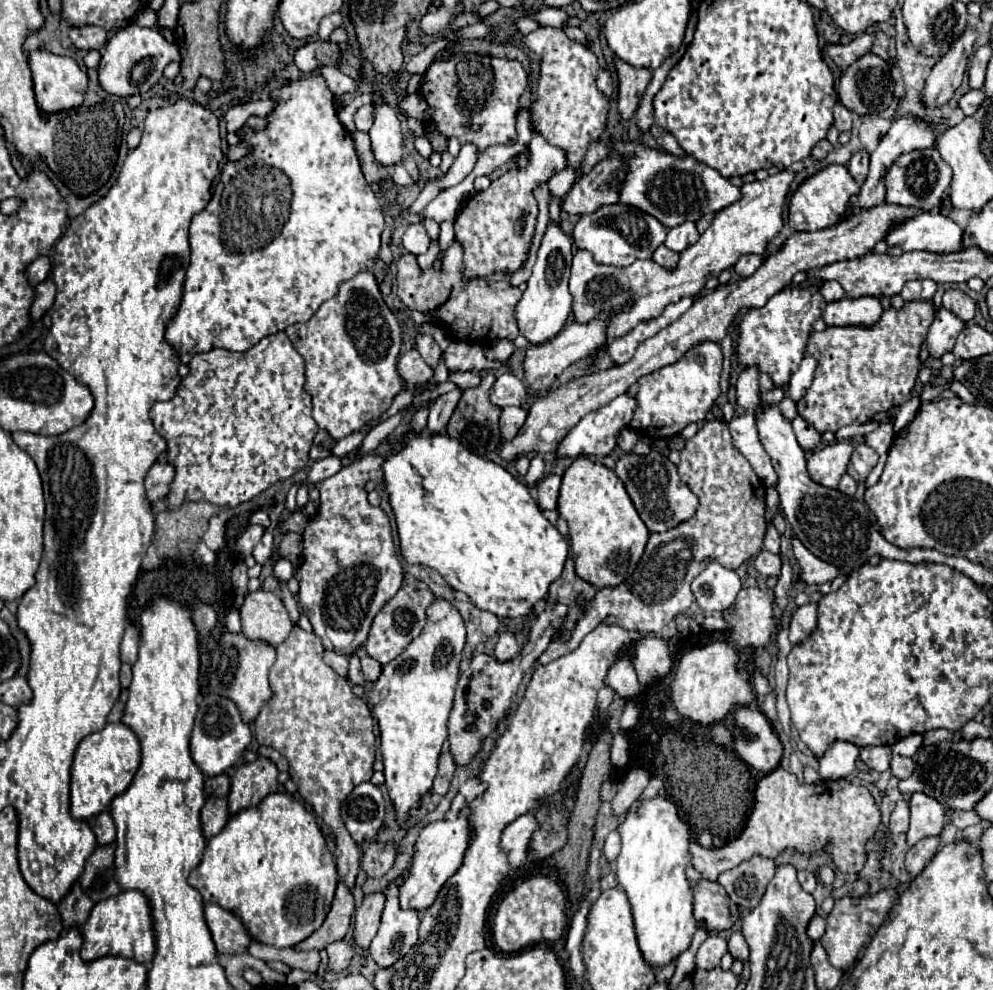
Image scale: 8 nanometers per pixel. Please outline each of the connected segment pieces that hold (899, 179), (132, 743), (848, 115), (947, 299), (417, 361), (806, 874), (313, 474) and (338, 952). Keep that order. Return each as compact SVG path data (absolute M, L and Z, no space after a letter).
M918 149L904 153L894 161L890 171L886 173L886 203L894 203L900 207L916 207L922 211L936 211L948 191L950 181L952 169L936 149Z
M108 723L102 731L86 735L74 755L70 772L70 815L90 819L108 809L110 801L124 793L140 767L140 743L136 733L124 723Z
M836 103L834 105L834 125L838 127L838 131L850 131L852 121L854 121L852 111L848 111L842 103Z
M946 291L942 297L942 307L956 313L956 317L960 317L964 323L974 319L976 313L976 301L962 291Z
M410 349L406 351L400 359L398 359L398 373L406 383L412 385L424 385L432 379L434 369L420 357L418 349Z
M800 871L800 873L798 873L798 881L800 881L800 885L802 885L804 891L814 893L814 889L816 889L816 877L814 877L814 873L810 873L810 871Z
M326 457L326 459L320 459L320 461L314 461L310 465L310 475L308 475L308 481L310 483L320 483L328 477L332 477L334 473L338 473L338 469L342 467L342 459L340 457Z
M336 941L336 943L332 943L332 945L328 945L328 967L332 969L332 971L342 971L342 969L346 969L348 965L350 965L350 959L352 959L352 955L354 955L354 951L352 951L354 947L350 945L350 943L346 943L346 941Z

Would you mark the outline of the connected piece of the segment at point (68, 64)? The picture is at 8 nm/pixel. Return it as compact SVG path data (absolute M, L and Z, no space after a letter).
M36 51L28 53L32 77L34 77L34 91L36 101L42 113L56 113L72 107L80 107L88 89L88 75L72 57L60 57L48 51Z

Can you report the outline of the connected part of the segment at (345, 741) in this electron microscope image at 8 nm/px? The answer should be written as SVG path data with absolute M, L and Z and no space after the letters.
M298 625L288 639L276 647L276 661L270 669L272 697L254 721L254 735L260 745L274 747L288 759L288 775L298 787L298 795L336 835L338 881L354 889L360 871L360 851L342 825L340 805L360 783L370 781L376 755L374 721L364 699L352 693L346 677L340 677L322 661L322 641Z

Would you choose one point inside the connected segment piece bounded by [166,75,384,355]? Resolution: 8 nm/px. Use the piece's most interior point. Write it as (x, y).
(287, 224)

